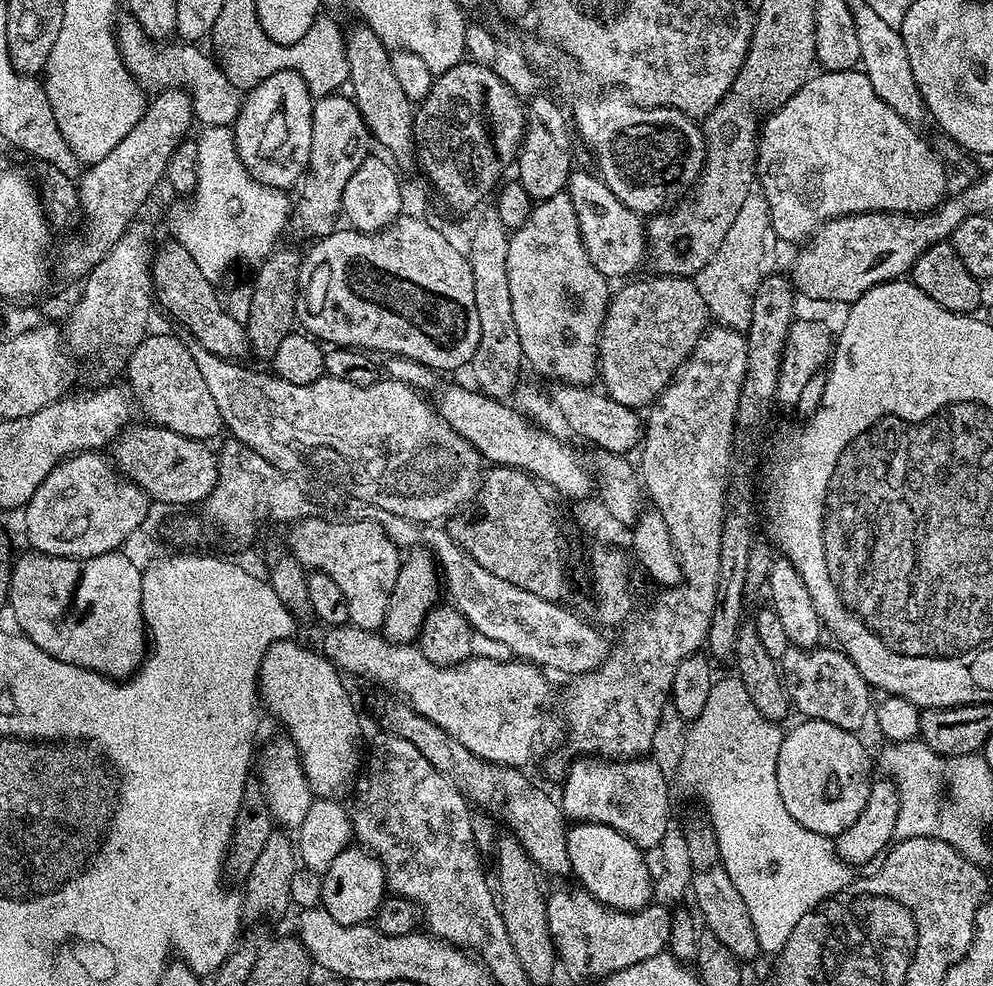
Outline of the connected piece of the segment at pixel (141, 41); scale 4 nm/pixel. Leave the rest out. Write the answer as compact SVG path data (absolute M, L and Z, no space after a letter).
M121 15L115 26L116 45L120 48L120 57L135 78L136 83L145 93L164 92L167 88L183 88L192 97L194 116L201 125L210 128L226 128L235 125L242 92L227 80L226 74L215 59L212 60L192 42L177 42L173 48L164 48L159 52L155 41L152 41L138 26L133 16Z

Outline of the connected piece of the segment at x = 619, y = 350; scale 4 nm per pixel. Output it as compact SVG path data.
M652 274L652 275L649 275L649 277L650 277L649 280L633 279L631 282L628 282L628 283L633 282L633 284L628 284L625 286L625 288L618 289L617 292L615 289L614 295L608 301L608 313L606 313L606 315L604 316L604 324L603 326L600 327L600 342L598 345L598 380L599 380L599 383L601 382L604 383L604 385L602 385L603 391L610 398L614 398L614 402L622 402L622 406L626 406L627 408L635 408L637 410L647 409L649 405L651 405L653 400L656 400L657 398L660 397L662 393L664 393L664 388L672 381L673 378L676 377L677 370L679 370L682 367L682 365L684 365L684 363L688 361L688 356L694 350L694 346L698 346L698 342L700 341L702 337L704 337L705 332L707 332L710 327L710 317L708 314L708 307L706 306L706 302L702 302L702 294L698 294L698 290L696 289L695 283L693 283L693 281L689 279L689 277L662 276L659 274Z

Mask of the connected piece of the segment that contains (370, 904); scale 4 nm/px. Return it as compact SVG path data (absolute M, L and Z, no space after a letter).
M349 846L330 862L322 874L320 904L330 914L330 918L342 922L342 926L369 923L386 899L386 885L383 866L360 846Z

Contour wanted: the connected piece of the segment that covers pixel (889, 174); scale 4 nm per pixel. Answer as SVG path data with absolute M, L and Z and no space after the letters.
M824 70L819 74L809 76L808 81L785 104L769 112L758 132L756 141L756 180L758 181L759 191L762 193L765 202L768 203L768 213L770 214L775 239L777 241L789 240L790 243L799 245L801 242L807 241L808 237L817 228L821 228L827 220L836 220L839 216L853 216L859 212L928 214L941 207L942 201L945 199L944 191L948 188L948 176L944 173L946 171L944 161L937 156L935 147L931 143L928 145L912 129L915 127L909 121L903 120L898 113L890 110L890 106L886 106L886 102L882 102L882 98L878 98L874 86L870 86L870 78L867 72L863 70L853 70L851 72L829 72Z

